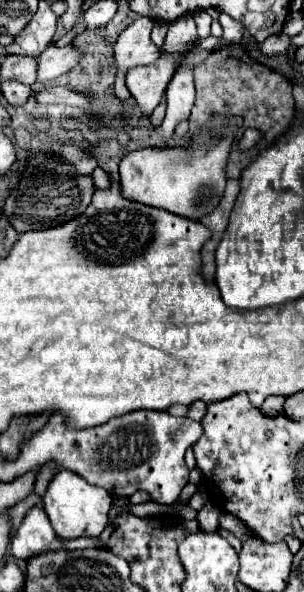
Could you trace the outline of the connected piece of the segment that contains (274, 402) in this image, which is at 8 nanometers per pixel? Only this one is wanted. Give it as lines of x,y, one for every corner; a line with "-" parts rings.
269,396
269,398
261,404
259,410
261,410
265,416
279,416
281,410
283,410
283,402
285,402
285,398
281,398
281,396

